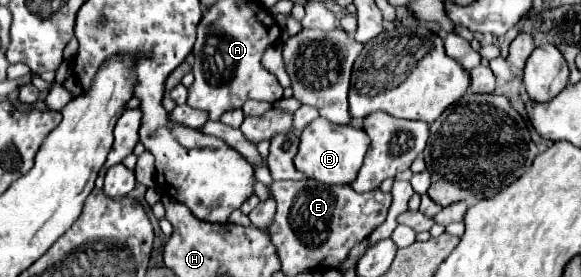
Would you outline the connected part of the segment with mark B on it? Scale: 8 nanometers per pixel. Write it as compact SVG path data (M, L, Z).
M318 117L302 131L300 149L294 157L294 165L306 177L312 177L320 183L350 185L362 167L362 159L368 151L368 145L370 145L370 139L364 133L364 129L354 125L336 125Z

